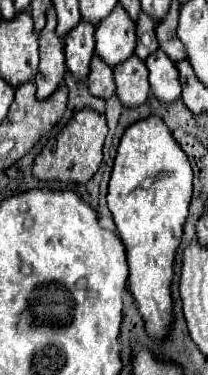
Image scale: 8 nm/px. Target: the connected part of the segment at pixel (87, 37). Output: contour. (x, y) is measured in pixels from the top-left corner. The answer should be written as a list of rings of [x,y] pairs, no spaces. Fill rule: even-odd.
[[[80,21],[64,39],[64,53],[68,71],[76,81],[86,81],[94,57],[94,25],[84,25],[84,21]]]

